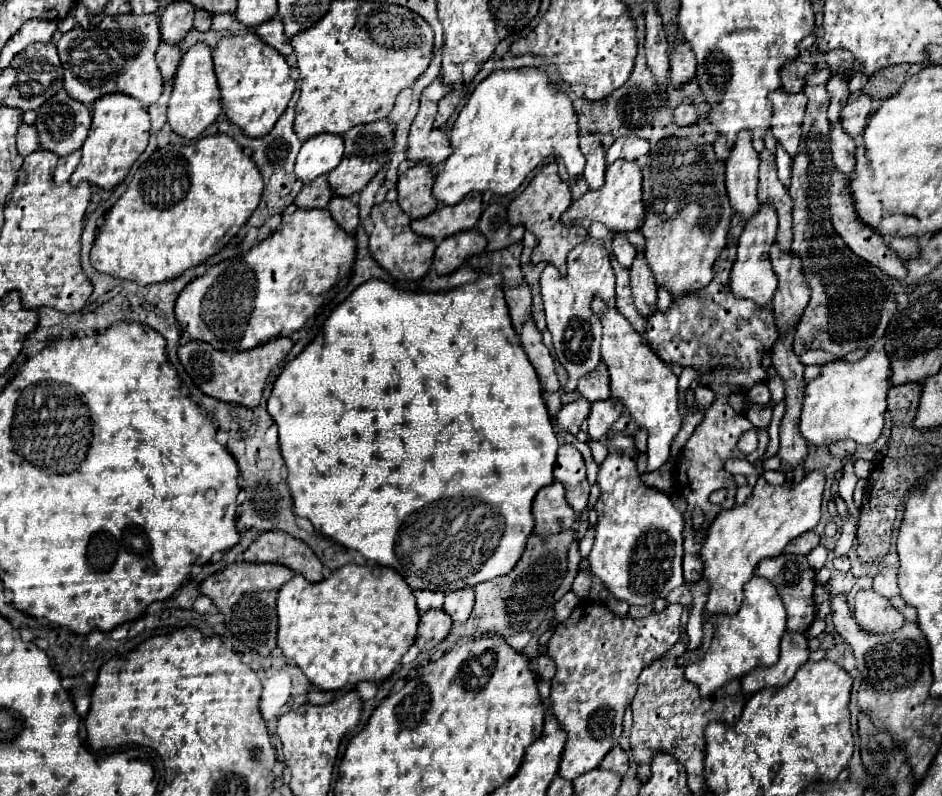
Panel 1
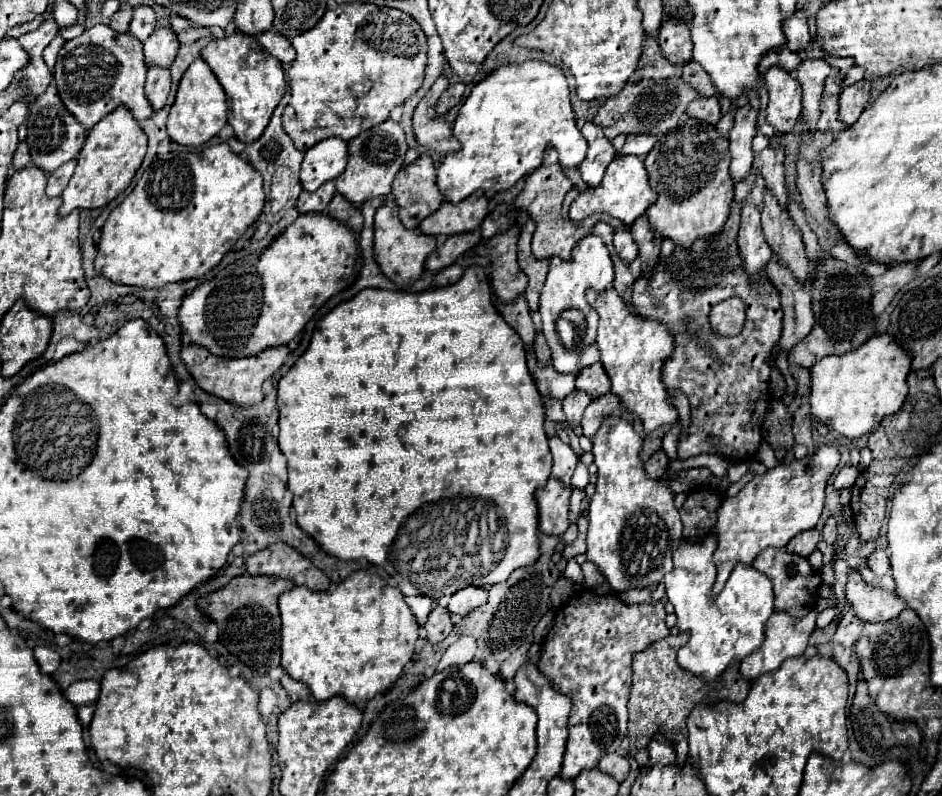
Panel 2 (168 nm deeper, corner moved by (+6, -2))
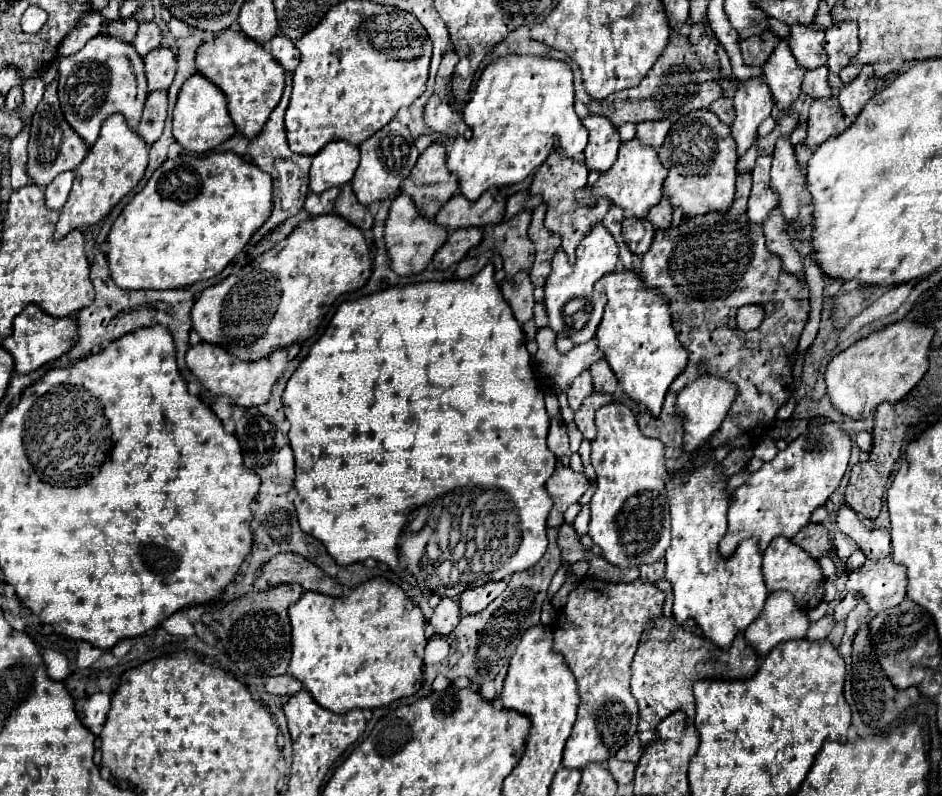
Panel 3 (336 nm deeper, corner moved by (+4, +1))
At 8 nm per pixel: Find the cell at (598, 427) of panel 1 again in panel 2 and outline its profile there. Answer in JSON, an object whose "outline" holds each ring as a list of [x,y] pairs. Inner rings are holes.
{"outline":[[[606,393],[606,395],[594,399],[594,401],[586,407],[586,413],[584,413],[582,423],[580,423],[586,437],[594,437],[596,431],[598,431],[598,427],[600,427],[600,423],[604,421],[604,417],[606,417],[610,411],[614,411],[614,407],[618,405],[616,399],[610,399],[610,397],[614,397],[614,395],[612,395],[612,393]]]}

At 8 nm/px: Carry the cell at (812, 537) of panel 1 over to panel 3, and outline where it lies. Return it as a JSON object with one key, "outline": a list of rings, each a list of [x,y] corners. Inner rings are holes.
{"outline":[[[814,522],[804,526],[804,530],[800,530],[800,534],[792,538],[792,542],[814,558],[822,558],[832,548],[828,530],[822,524],[814,524]]]}

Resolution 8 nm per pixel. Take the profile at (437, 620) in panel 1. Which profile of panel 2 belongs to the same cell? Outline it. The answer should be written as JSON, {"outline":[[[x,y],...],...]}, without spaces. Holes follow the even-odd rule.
{"outline":[[[434,607],[426,625],[424,625],[424,633],[430,643],[440,643],[450,635],[452,627],[454,625],[450,621],[450,611],[444,607]]]}

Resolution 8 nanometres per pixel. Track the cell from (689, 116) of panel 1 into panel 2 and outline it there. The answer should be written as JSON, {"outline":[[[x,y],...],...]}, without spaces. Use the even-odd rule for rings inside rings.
{"outline":[[[700,97],[700,99],[696,99],[696,101],[692,101],[692,103],[688,105],[686,115],[716,125],[716,123],[720,121],[720,117],[722,117],[720,101],[718,101],[718,97],[708,97],[708,99]]]}

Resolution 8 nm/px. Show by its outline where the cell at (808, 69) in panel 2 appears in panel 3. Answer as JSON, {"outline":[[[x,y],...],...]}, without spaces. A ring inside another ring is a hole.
{"outline":[[[792,26],[790,50],[802,68],[814,70],[828,64],[828,56],[822,42],[824,42],[822,30],[816,30],[812,26]]]}

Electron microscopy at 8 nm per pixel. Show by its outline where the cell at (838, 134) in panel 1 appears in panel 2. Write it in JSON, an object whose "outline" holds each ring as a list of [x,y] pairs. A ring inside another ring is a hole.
{"outline":[[[822,95],[822,101],[820,101],[820,121],[818,123],[824,127],[824,133],[838,135],[840,131],[846,129],[846,125],[842,125],[840,119],[838,119],[838,97]]]}

